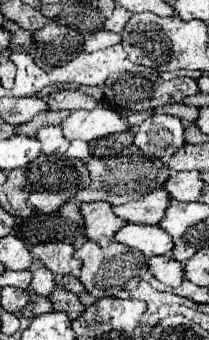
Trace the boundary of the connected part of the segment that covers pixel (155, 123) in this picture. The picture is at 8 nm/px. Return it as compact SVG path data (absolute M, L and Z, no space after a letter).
M152 115L138 127L134 143L146 157L166 159L184 145L184 125L178 117Z

